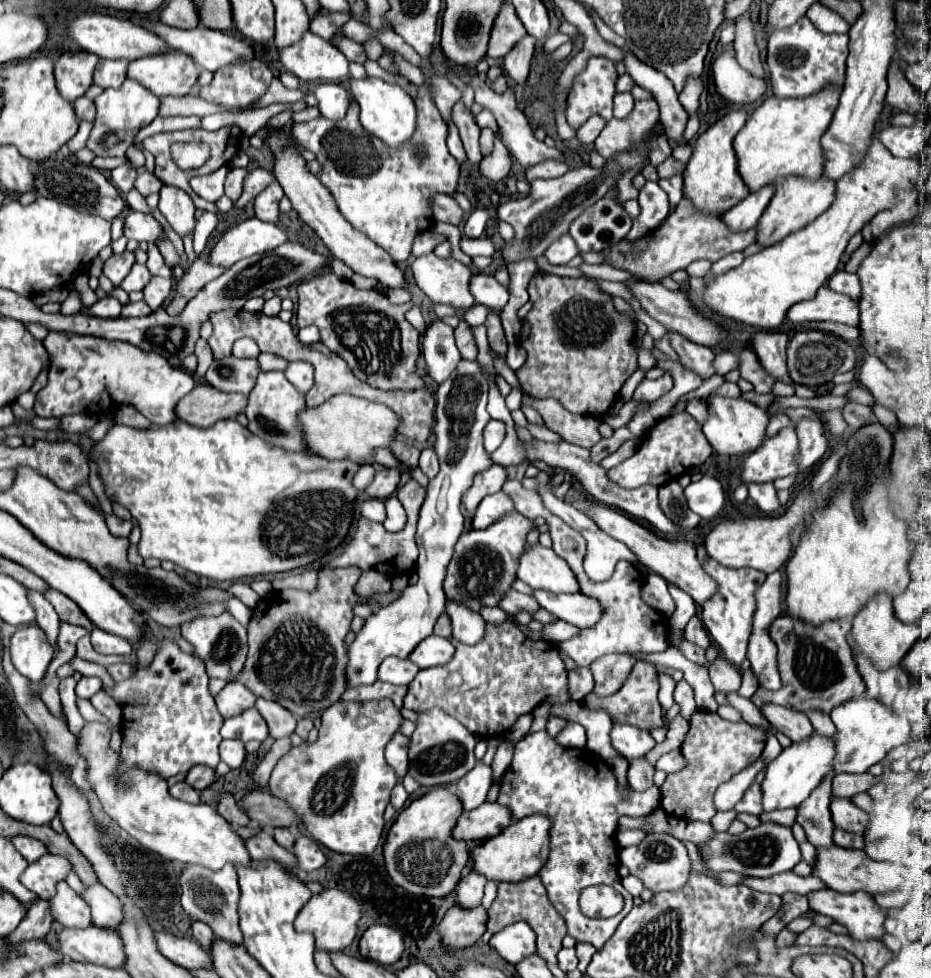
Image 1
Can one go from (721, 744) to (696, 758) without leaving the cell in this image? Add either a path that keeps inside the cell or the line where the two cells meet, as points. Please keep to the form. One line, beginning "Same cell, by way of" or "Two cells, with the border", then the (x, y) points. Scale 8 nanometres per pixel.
Same cell, by way of (716, 738)

